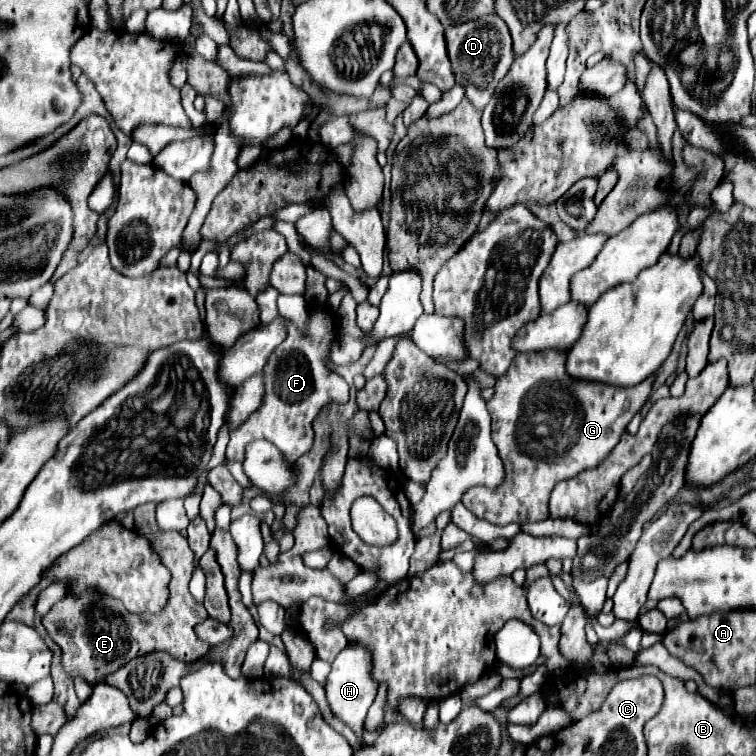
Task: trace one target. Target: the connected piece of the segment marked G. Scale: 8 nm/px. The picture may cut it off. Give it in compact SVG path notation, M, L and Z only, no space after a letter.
M556 351L518 353L510 369L496 379L494 397L486 405L492 417L492 441L496 443L506 467L506 481L496 491L472 487L462 497L462 503L468 511L472 511L480 519L490 521L492 525L502 527L508 523L530 523L548 519L548 497L554 485L564 479L576 477L584 469L600 465L600 461L612 451L620 435L626 431L630 419L648 401L654 377L636 385L636 389L612 389L612 385L574 381L564 369L564 357L566 353Z

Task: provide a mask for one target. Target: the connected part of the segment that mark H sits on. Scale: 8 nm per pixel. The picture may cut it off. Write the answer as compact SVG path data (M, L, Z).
M348 645L332 661L332 671L324 683L324 691L326 691L330 711L356 733L362 747L366 747L364 745L364 719L366 719L370 705L374 703L376 687L378 685L370 679L370 653L368 653L368 649L364 649L360 645Z

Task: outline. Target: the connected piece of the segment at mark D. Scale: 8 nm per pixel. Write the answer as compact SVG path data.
M480 17L462 25L452 25L444 31L446 37L446 47L448 47L448 55L452 59L454 65L458 65L458 71L454 69L454 73L460 77L460 81L464 83L466 89L466 97L472 101L472 105L482 111L488 101L492 99L492 93L496 91L496 85L500 83L500 79L508 73L514 55L512 55L512 39L508 33L506 23L498 17Z

